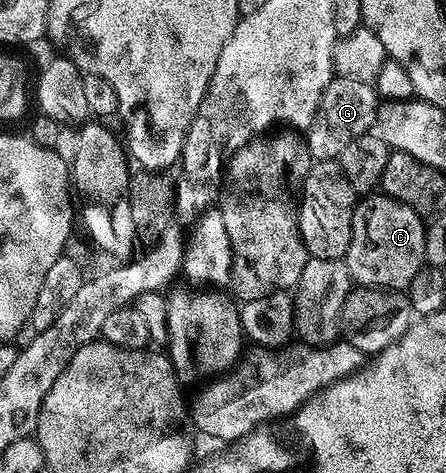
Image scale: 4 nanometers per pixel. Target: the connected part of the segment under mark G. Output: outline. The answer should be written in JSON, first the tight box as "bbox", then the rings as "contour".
{"bbox":[307,77,379,160],"contour":[[[334,77],[321,101],[321,107],[307,134],[309,153],[317,160],[337,160],[353,140],[359,140],[377,126],[379,95],[370,83]]]}

